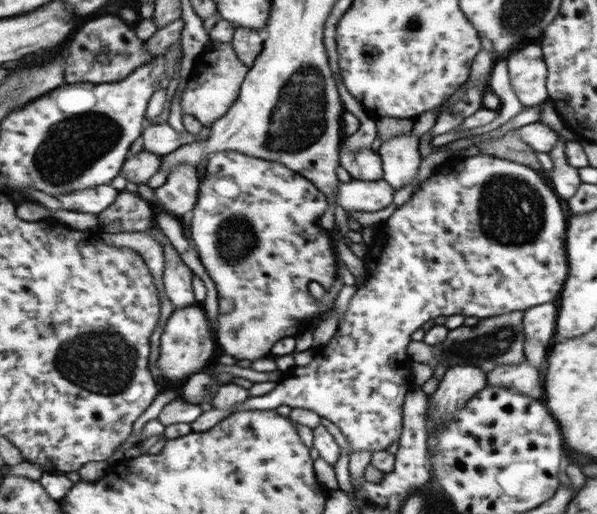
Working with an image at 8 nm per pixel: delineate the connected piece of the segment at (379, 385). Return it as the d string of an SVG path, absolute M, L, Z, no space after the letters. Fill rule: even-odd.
M479 154L463 158L461 163L455 166L453 172L449 172L449 174L435 172L425 182L421 183L421 188L413 193L403 206L395 209L393 214L382 223L375 243L368 248L367 252L366 272L371 277L351 297L349 308L345 312L345 318L339 322L336 333L325 347L325 350L319 350L319 354L315 356L315 360L311 364L295 368L295 376L299 376L299 378L293 378L293 368L291 368L291 378L287 378L283 384L279 384L275 390L271 390L265 396L249 398L247 402L241 404L239 410L273 410L277 409L278 406L283 406L283 404L290 406L292 410L313 410L323 419L331 421L341 429L353 452L356 453L367 449L371 450L371 452L385 450L395 438L399 440L401 426L404 426L404 422L401 422L401 420L404 420L404 410L401 410L401 406L403 406L403 398L408 396L409 388L411 388L411 378L403 378L403 376L411 374L412 363L411 360L397 360L397 358L407 358L407 344L411 340L411 334L423 326L426 321L433 320L437 316L448 317L460 314L464 317L477 316L479 319L485 319L507 314L507 312L526 311L534 306L553 302L559 296L559 292L564 290L564 285L569 275L569 266L567 266L568 252L565 252L565 230L568 230L567 222L565 222L565 212L563 212L563 206L561 206L559 198L539 178L537 170L525 166L524 163L497 158L497 156ZM387 372L399 374L399 376L381 378L381 374L387 374Z

